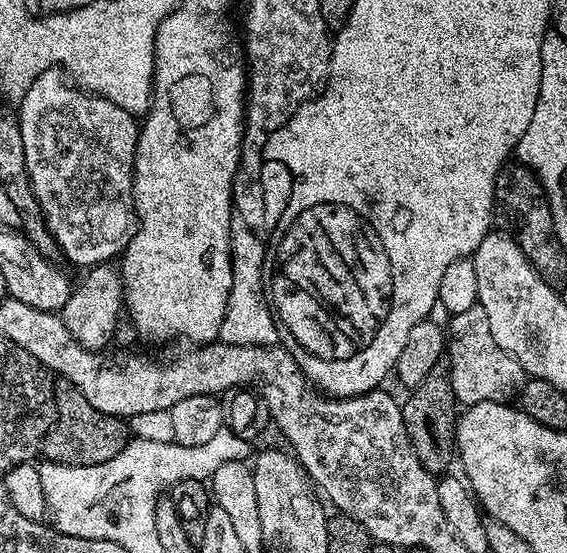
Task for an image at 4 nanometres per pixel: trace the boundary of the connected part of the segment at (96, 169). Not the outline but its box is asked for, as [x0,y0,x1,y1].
[18,68,138,266]

